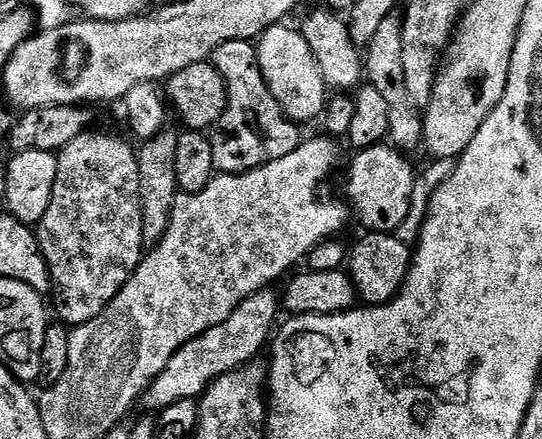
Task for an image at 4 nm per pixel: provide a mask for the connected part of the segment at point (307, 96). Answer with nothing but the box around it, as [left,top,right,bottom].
[256,22,329,121]

